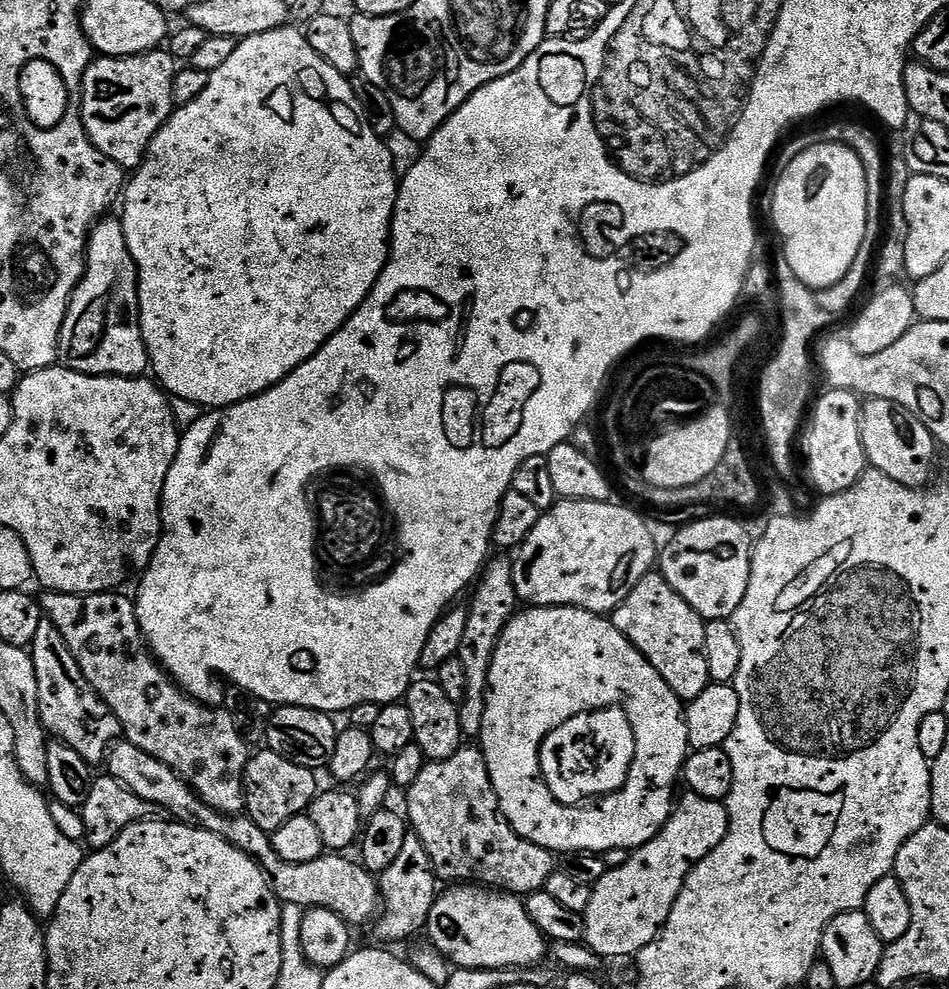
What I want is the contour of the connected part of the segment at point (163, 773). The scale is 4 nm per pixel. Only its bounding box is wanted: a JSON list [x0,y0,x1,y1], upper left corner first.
[106,739,382,926]

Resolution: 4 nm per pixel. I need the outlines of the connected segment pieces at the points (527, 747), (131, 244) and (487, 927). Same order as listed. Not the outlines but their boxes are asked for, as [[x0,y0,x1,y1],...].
[[478,607,690,854],[122,26,398,410],[426,882,546,968]]

